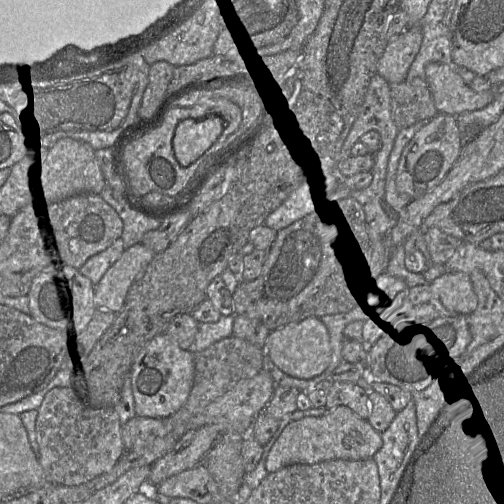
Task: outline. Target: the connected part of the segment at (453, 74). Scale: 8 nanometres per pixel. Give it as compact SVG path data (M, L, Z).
M430 62L425 67L435 107L439 113L458 116L486 107L494 99L494 88L478 93L449 65Z

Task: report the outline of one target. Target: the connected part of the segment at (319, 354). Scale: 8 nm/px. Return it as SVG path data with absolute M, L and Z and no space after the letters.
M308 317L271 331L266 339L264 352L286 374L295 378L311 379L323 373L330 364L330 335L320 318Z

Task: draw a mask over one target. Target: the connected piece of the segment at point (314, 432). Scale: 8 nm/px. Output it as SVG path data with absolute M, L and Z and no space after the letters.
M340 405L321 416L305 417L288 424L268 453L266 470L273 473L291 464L316 464L329 460L369 460L381 446L381 433L367 419Z

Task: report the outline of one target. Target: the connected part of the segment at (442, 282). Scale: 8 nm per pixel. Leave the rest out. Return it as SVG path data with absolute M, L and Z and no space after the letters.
M446 272L429 283L443 306L454 313L469 315L478 305L471 277L463 272Z

